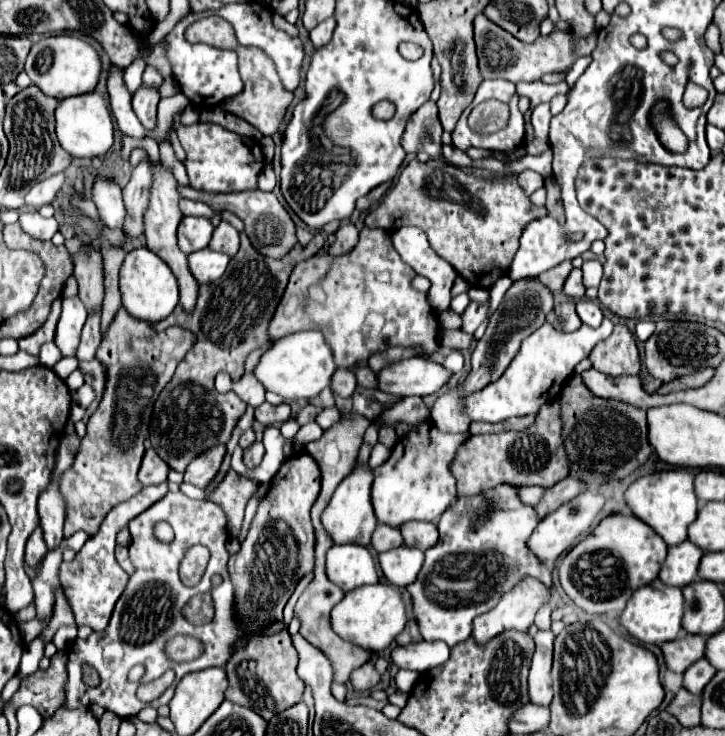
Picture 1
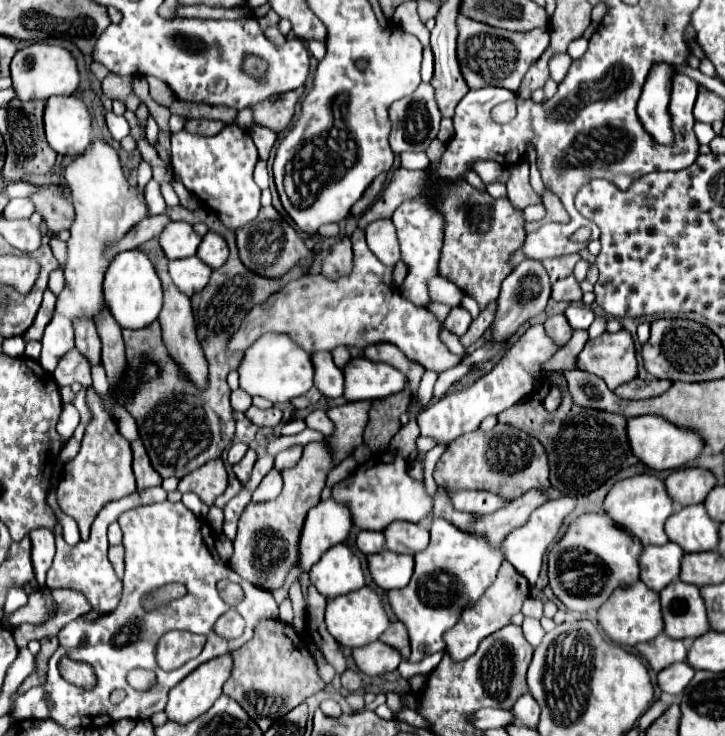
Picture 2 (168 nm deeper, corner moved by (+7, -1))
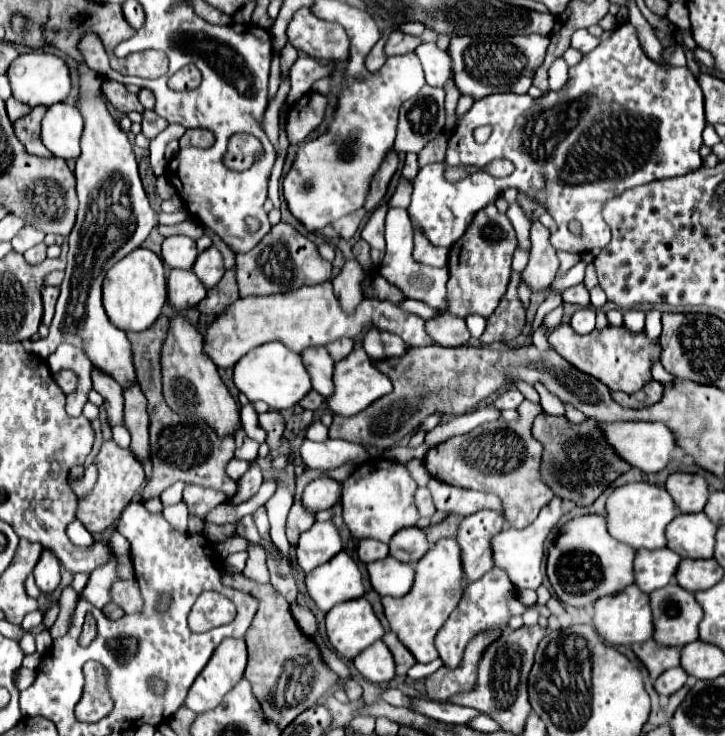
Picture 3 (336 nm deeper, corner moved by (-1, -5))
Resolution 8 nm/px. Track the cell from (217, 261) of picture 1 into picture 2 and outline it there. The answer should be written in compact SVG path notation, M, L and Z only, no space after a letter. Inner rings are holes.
M193 255L193 257L169 261L169 273L171 273L171 279L175 281L175 285L183 293L193 295L209 283L213 269L209 265L205 265L197 255Z

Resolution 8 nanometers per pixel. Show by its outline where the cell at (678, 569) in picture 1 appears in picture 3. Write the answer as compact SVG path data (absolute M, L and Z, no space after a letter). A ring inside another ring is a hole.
M639 549L635 551L635 563L633 563L633 573L635 573L635 585L643 593L651 593L655 589L661 589L675 577L675 569L679 567L681 557L671 551L671 549Z

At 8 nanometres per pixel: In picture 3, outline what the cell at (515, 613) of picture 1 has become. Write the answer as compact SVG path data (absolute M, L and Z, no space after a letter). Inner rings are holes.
M491 569L479 581L471 583L465 589L457 609L451 613L451 617L445 621L445 625L435 635L435 649L437 649L439 659L443 661L445 667L455 669L459 665L459 661L463 657L463 649L469 643L469 639L475 637L475 633L479 633L483 629L491 629L495 625L507 625L509 623L511 613L507 609L507 601L511 597L517 597L517 591L511 585L511 581L507 581L507 577L503 577L501 569Z

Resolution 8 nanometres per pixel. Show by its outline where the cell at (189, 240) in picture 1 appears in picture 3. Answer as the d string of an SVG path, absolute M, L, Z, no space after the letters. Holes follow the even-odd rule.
M183 235L167 237L163 241L161 259L169 269L191 269L197 259L197 247L195 241Z

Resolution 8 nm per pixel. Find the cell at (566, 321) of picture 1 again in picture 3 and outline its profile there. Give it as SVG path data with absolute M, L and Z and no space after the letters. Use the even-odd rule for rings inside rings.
M561 323L555 331L549 333L547 339L563 359L567 359L579 371L599 379L611 391L627 391L627 393L639 391L643 385L647 385L653 379L651 377L651 365L661 355L659 339L653 341L643 331L633 333L625 325L623 327L611 327L609 325L603 329L595 329L587 335L577 335L571 329L571 325Z

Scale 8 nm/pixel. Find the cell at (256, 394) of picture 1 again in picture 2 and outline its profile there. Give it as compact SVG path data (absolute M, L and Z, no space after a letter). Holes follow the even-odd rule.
M235 389L231 393L231 405L233 405L235 411L243 411L245 413L249 409L249 405L251 405L251 395L245 393L243 389Z

